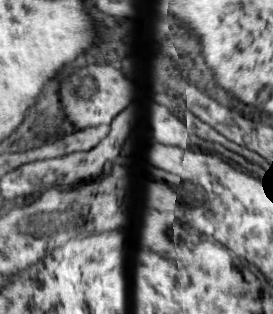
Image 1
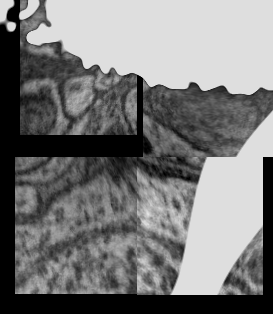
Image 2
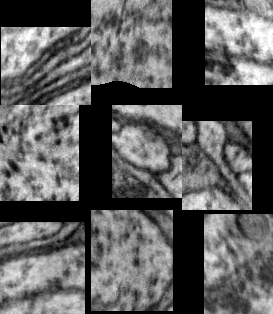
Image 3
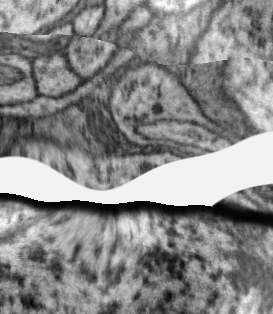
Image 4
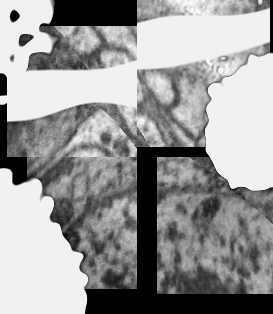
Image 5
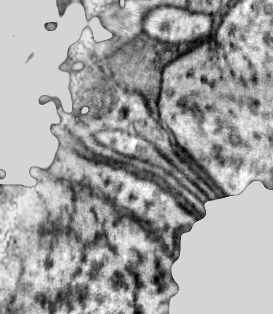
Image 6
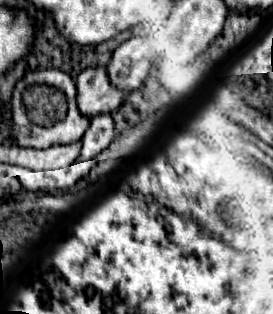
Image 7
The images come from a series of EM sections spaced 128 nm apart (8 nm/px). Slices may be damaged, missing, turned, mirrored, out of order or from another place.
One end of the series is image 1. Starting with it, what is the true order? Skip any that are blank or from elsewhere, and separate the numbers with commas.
1, 7, 2, 5, 4, 3, 6

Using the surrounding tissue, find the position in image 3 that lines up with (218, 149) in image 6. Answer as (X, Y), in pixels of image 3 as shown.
(49, 35)

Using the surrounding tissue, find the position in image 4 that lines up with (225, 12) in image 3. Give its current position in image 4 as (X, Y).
(93, 161)

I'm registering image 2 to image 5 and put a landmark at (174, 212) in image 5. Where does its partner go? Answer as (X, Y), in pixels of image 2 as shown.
(121, 250)

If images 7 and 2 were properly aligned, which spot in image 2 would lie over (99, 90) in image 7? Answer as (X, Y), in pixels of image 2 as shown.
(95, 82)

